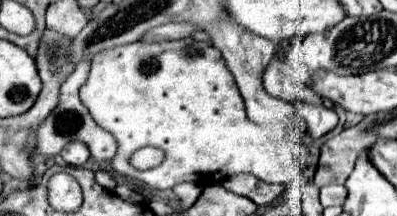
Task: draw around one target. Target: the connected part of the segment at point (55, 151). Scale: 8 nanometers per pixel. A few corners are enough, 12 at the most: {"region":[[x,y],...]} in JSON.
{"region":[[89,61],[61,85],[53,115],[37,127],[31,153],[59,155],[81,141],[95,161],[111,161],[117,141],[79,101]]}

